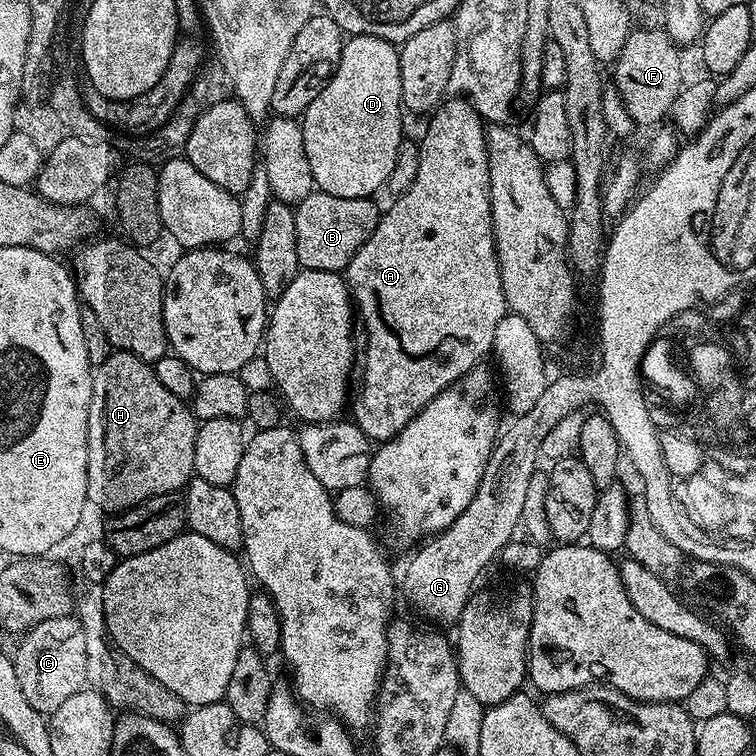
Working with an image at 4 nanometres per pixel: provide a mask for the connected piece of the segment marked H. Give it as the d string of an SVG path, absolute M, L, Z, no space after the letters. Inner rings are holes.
M113 350L106 358L106 362L95 365L92 373L92 393L90 394L88 429L86 430L86 446L88 447L88 453L86 454L86 490L88 491L88 504L91 507L101 508L104 514L115 514L124 512L135 504L146 502L158 494L180 492L194 476L192 467L194 466L194 442L196 441L197 427L198 421L192 415L191 407L185 401L174 398L174 394L170 394L170 390L166 390L166 386L162 386L162 382L158 382L158 374L151 363L140 360L132 352Z

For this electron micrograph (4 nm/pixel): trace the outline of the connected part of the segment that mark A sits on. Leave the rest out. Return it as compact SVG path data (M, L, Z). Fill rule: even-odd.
M467 98L445 99L429 120L424 137L418 140L420 161L413 185L389 203L374 234L346 269L359 323L361 320L368 331L368 345L362 348L364 381L360 393L355 393L351 401L350 416L372 442L394 438L442 390L477 367L483 361L480 359L492 352L494 330L509 311L496 257L496 239L492 237L485 121Z

